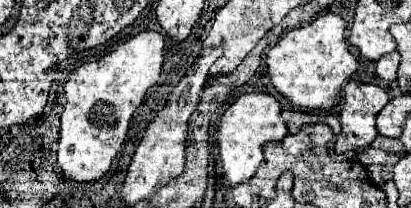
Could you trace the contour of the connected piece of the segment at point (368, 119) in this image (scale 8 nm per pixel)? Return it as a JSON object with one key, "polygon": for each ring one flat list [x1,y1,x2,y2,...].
{"polygon":[[354,83,344,87,344,105,340,111,342,131,336,137,336,153,360,151,368,147,376,137,376,115,388,103,388,93,378,85]]}

